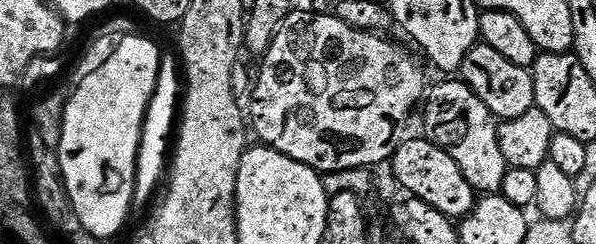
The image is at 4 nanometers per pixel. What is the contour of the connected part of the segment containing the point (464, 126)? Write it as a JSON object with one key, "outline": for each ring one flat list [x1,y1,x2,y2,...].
{"outline":[[462,79,444,80,447,80,444,84,430,85,421,108,423,124,427,127,426,139,440,144,445,154,449,154,449,158,453,158,453,162,461,166,461,174,465,174,469,186,473,186,476,193,502,193,508,166,505,154,501,154,499,124,495,115,489,110,489,106,485,106,485,102,481,102,481,98,477,98,477,94,473,94,471,87,463,83]]}

